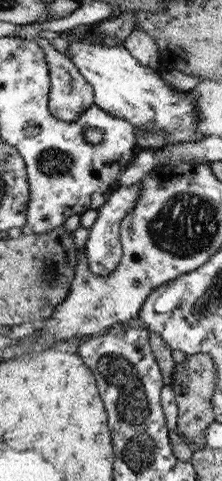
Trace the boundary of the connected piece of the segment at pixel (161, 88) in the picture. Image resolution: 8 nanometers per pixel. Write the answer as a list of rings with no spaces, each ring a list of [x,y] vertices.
[[[81,39],[74,43],[69,43],[69,57],[75,64],[75,67],[81,72],[81,75],[87,80],[94,91],[94,105],[102,107],[113,118],[126,119],[136,125],[137,129],[150,129],[154,125],[164,126],[168,130],[168,137],[171,137],[172,143],[189,143],[196,139],[196,123],[194,119],[197,116],[196,95],[192,90],[175,91],[157,74],[154,68],[141,65],[123,46],[101,46],[89,44]]]

